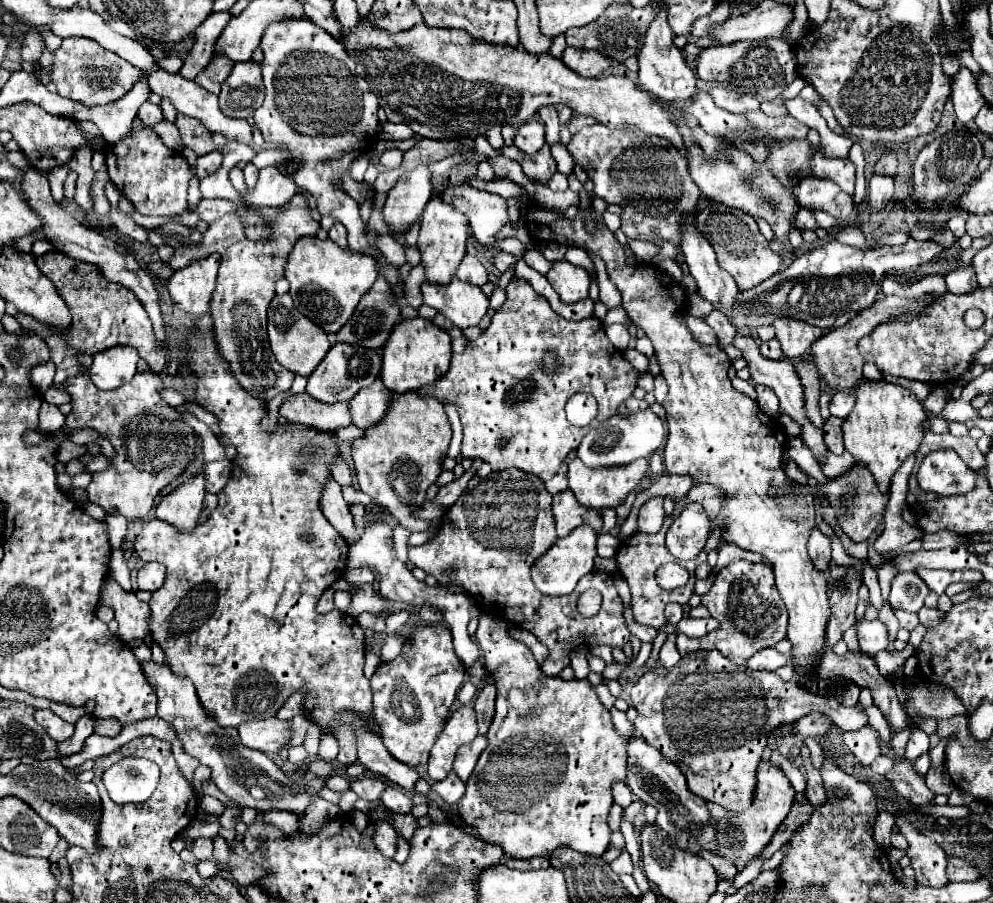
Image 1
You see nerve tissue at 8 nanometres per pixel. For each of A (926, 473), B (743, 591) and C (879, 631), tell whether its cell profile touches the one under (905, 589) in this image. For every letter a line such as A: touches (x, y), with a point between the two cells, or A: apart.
A: apart
B: apart
C: apart

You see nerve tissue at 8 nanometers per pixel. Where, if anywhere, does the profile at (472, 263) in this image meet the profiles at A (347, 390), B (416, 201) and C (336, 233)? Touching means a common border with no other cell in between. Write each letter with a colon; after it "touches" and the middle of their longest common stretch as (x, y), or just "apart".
A: apart
B: apart
C: apart

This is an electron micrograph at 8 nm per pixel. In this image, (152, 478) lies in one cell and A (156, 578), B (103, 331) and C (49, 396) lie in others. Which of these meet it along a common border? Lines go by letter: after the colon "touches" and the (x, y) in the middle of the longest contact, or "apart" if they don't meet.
A: apart
B: touches (77, 365)
C: touches (67, 394)

